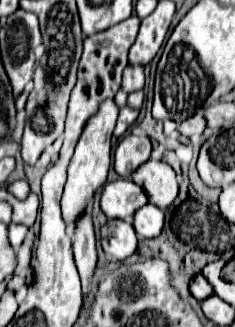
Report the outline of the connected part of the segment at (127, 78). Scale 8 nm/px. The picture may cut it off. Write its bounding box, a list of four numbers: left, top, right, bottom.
[122,67,144,93]

